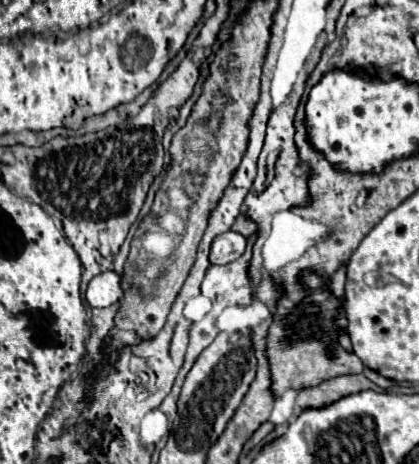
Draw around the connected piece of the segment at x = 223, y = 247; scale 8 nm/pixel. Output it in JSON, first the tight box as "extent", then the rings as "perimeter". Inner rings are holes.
{"extent":[209,231,247,265],"perimeter":[[[227,231],[219,237],[215,237],[213,245],[211,245],[211,255],[209,261],[213,265],[225,265],[231,263],[235,259],[239,259],[243,255],[247,247],[247,239],[235,231]]]}

